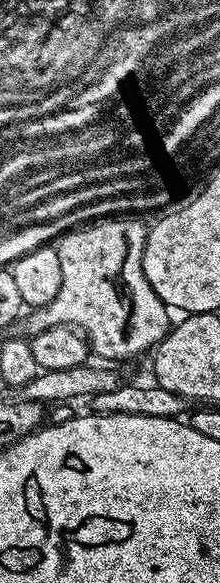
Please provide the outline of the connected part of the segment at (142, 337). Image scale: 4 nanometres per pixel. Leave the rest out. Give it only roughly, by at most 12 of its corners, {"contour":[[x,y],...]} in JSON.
{"contour":[[141,220],[62,234],[60,291],[25,332],[83,334],[106,363],[172,328],[152,291]]}

